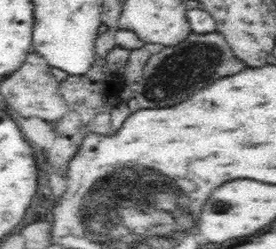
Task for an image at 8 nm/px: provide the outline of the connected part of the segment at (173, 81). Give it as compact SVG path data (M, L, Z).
M190 33L186 40L172 47L164 47L146 62L142 76L132 85L133 96L140 109L166 108L186 100L194 90L206 88L206 76L218 80L222 76L238 74L246 69L246 63L234 56L222 33Z

